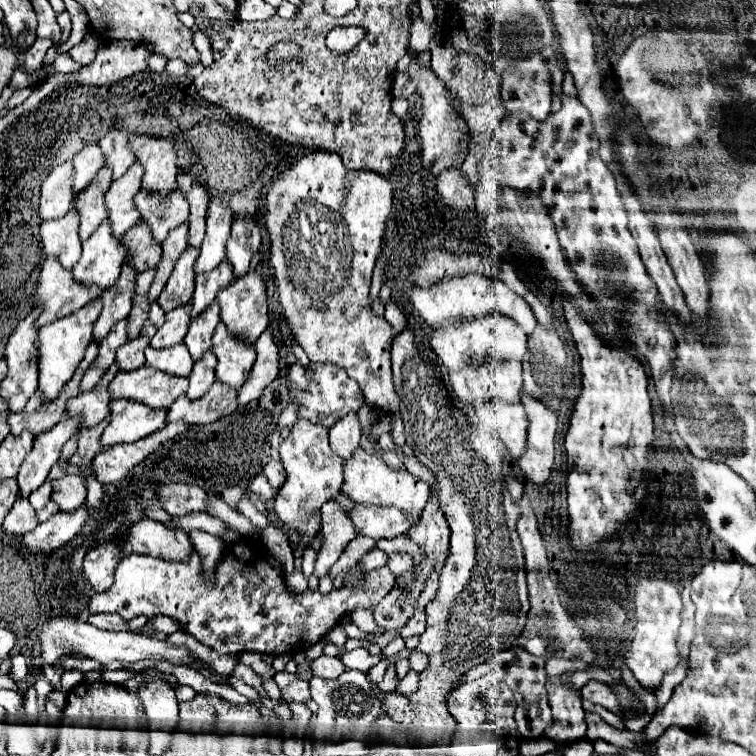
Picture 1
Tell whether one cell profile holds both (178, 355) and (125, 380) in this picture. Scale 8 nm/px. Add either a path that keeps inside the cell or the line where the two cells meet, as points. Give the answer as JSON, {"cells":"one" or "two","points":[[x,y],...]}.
{"cells":"two","points":[[145,366],[153,367],[154,369],[159,369],[160,371],[165,371],[166,373],[178,377],[189,378]]}

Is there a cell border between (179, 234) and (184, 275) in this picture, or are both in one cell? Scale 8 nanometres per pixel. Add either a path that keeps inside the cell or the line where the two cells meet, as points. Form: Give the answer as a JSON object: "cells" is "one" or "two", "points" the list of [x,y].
{"cells":"two","points":[[157,301],[174,270],[176,261],[189,246]]}

